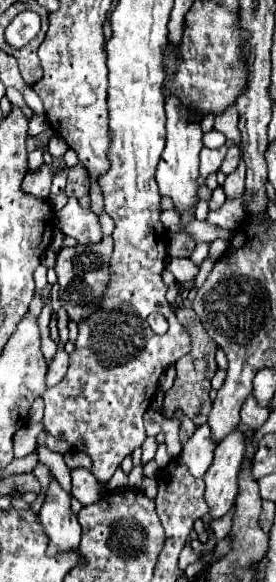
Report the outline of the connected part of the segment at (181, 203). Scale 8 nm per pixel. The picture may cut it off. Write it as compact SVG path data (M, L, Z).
M169 96L165 100L165 112L167 112L167 144L165 150L161 154L161 160L157 164L157 186L159 186L159 194L165 198L173 200L173 210L177 214L183 212L195 212L195 204L197 204L197 178L199 178L199 152L203 148L203 132L199 122L189 122L189 112L181 108L179 100L175 96Z

